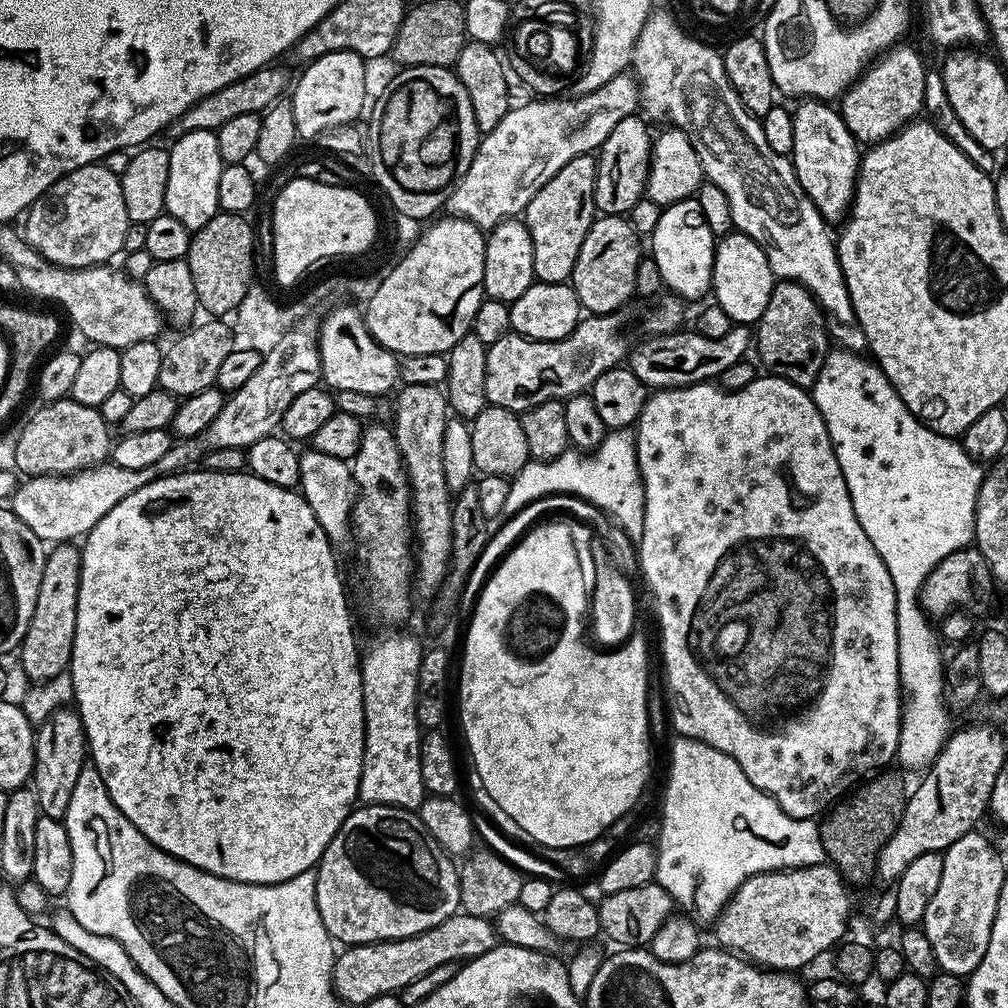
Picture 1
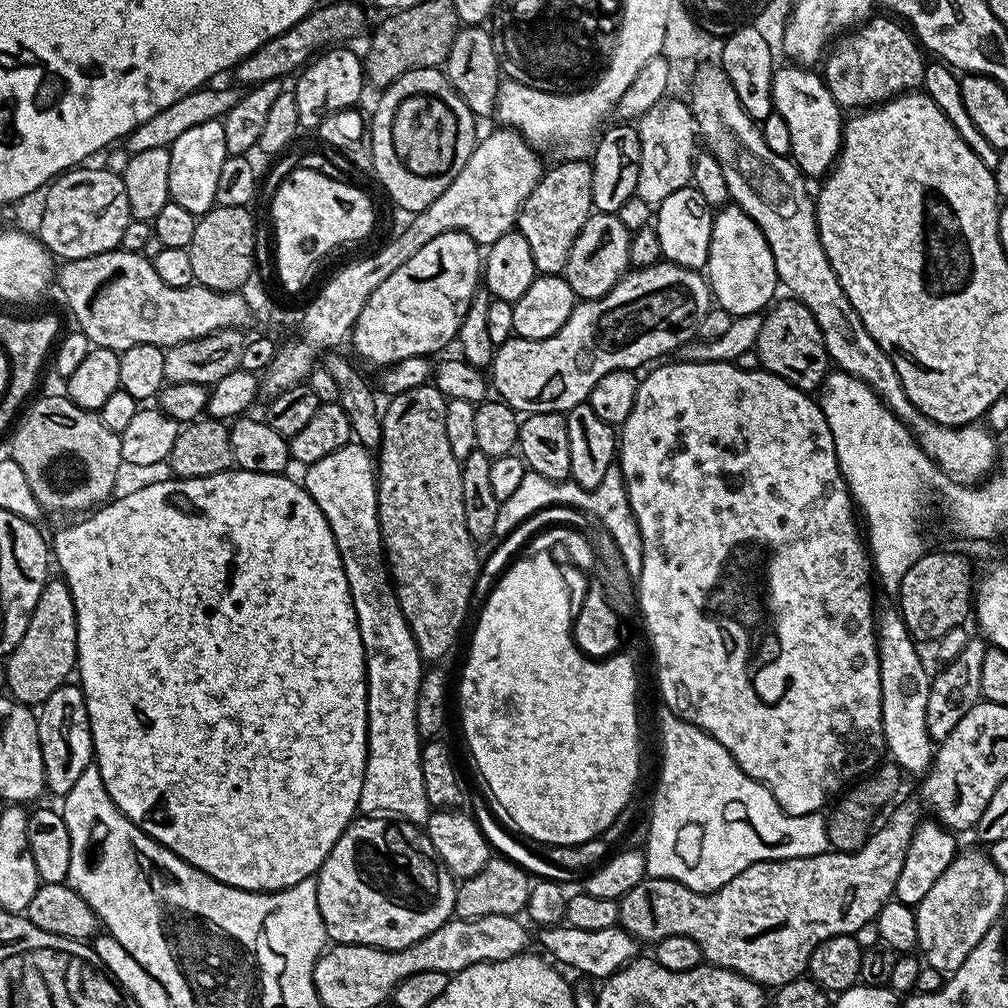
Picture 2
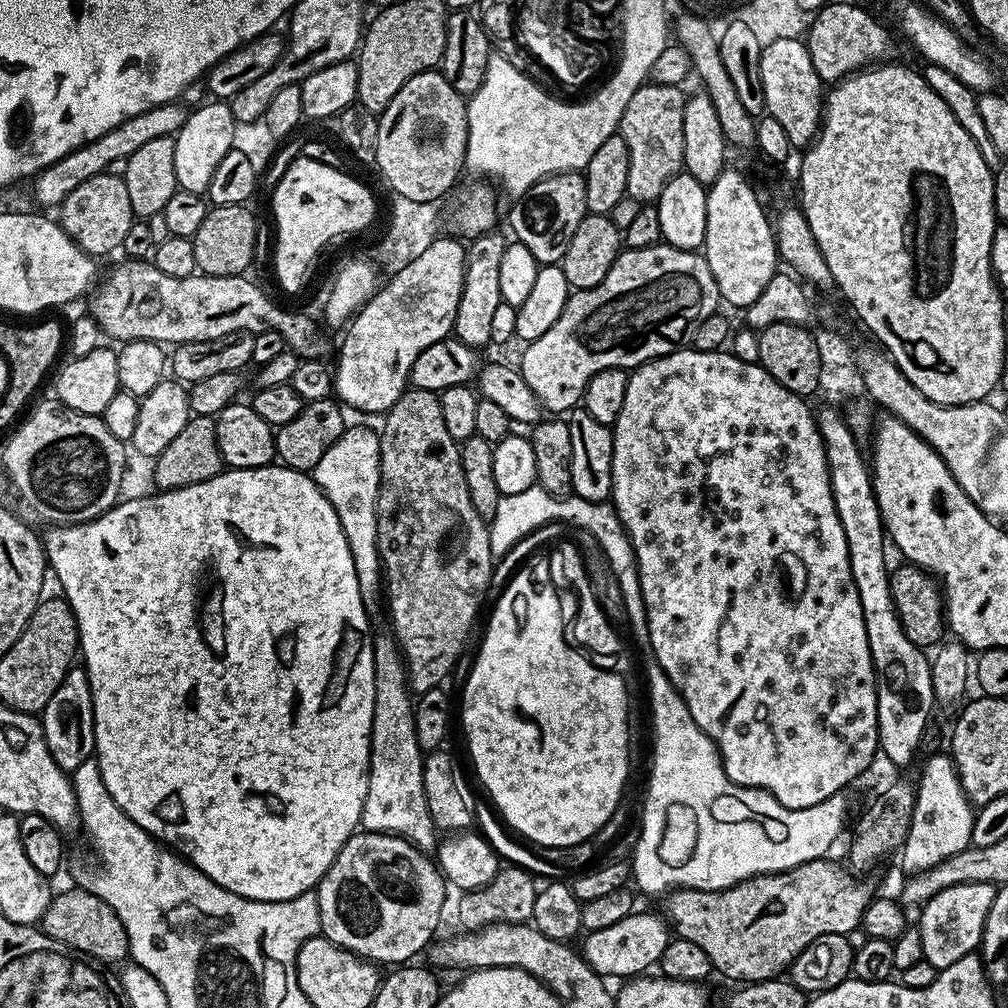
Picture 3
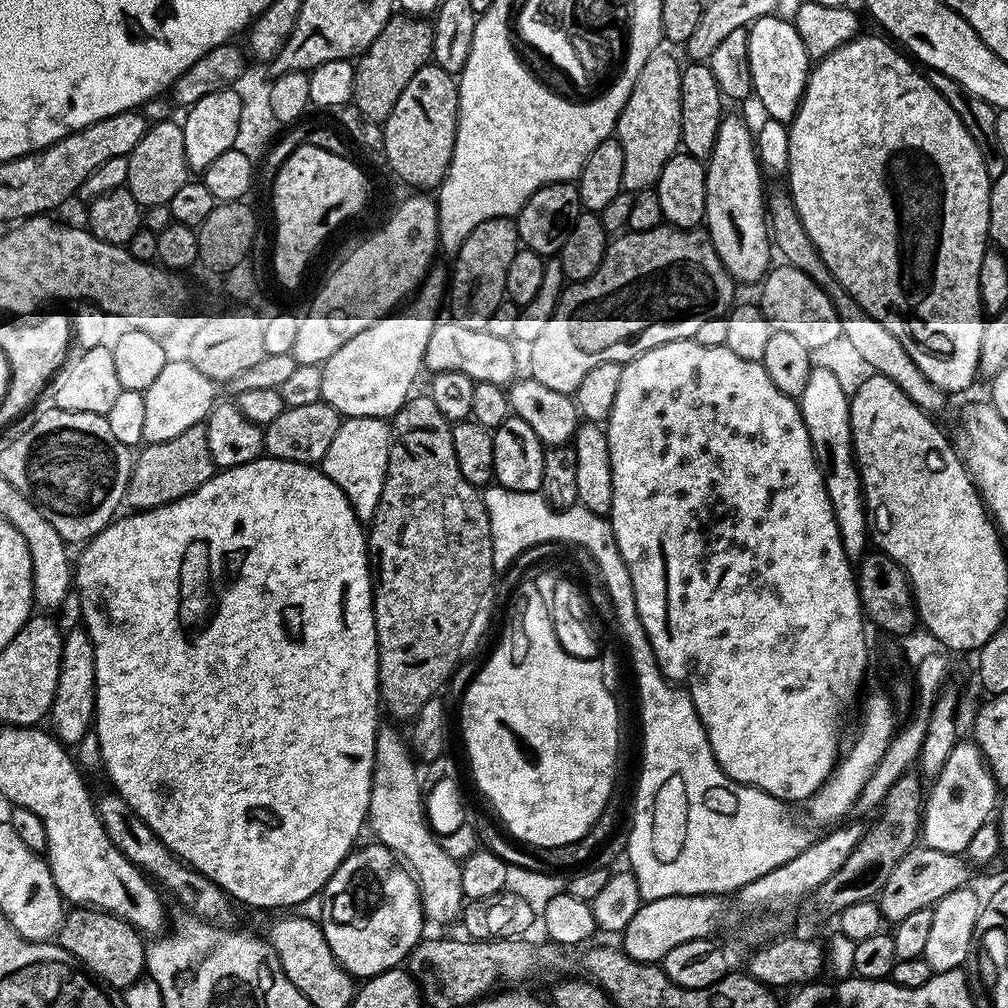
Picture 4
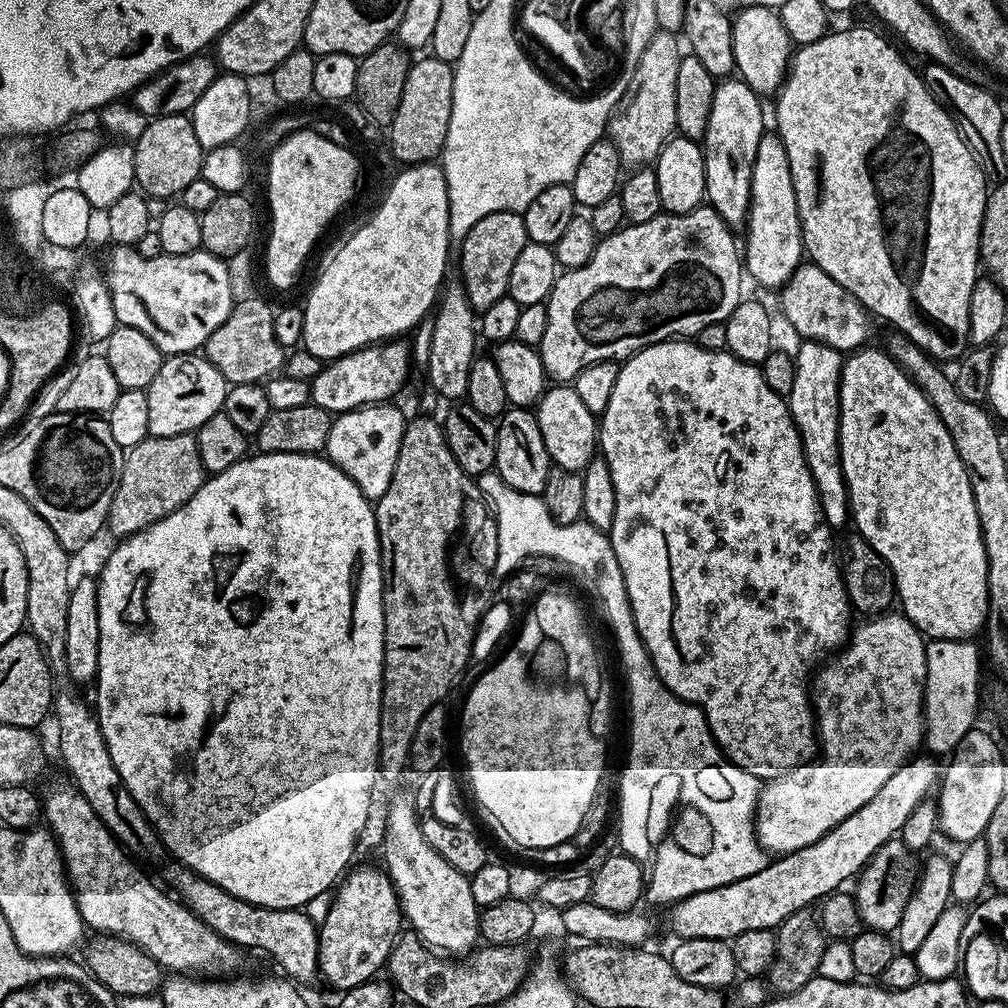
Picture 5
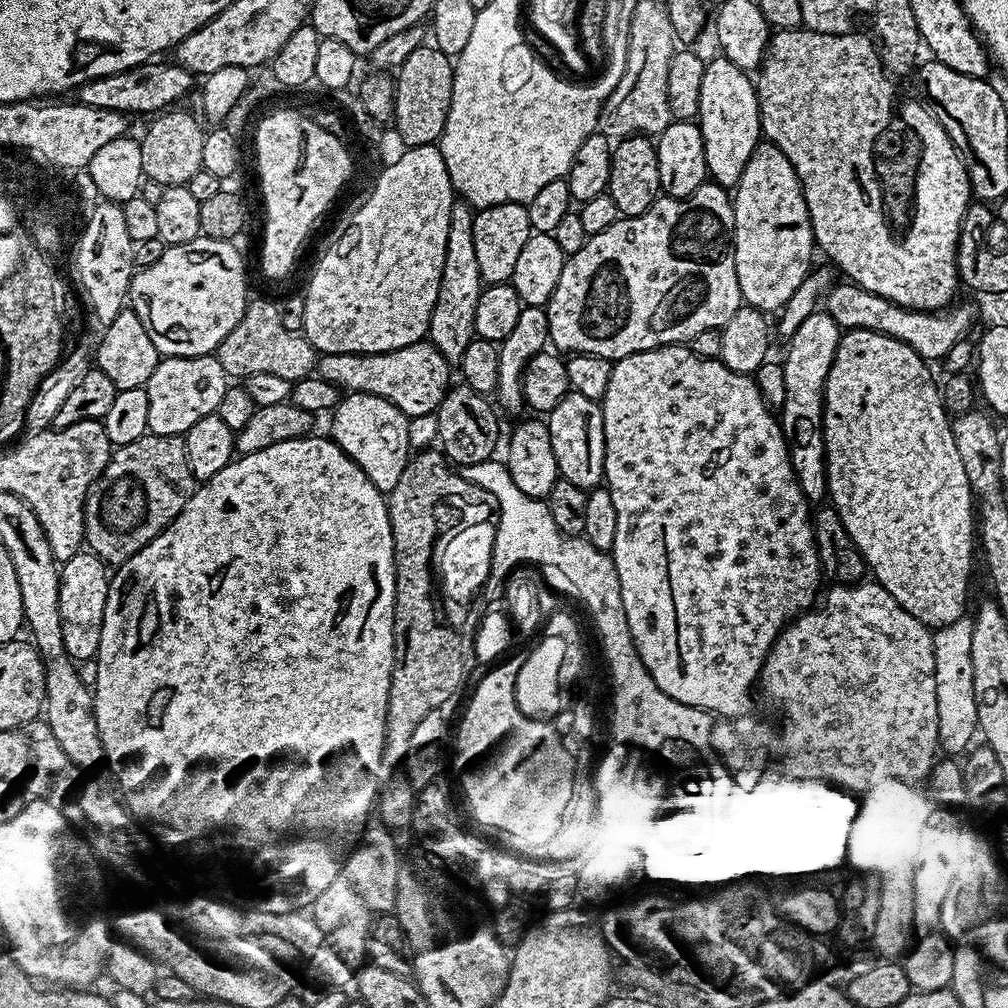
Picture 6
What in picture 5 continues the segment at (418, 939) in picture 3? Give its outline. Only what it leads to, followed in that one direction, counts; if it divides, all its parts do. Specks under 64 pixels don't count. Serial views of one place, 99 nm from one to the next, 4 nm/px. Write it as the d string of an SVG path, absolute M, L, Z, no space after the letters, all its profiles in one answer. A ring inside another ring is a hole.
M377 866L373 872L351 872L339 881L332 896L330 910L318 928L319 975L322 980L324 976L330 987L340 988L339 990L371 981L377 975L375 972L387 965L390 950L402 931L400 900L396 897L396 888L387 871Z

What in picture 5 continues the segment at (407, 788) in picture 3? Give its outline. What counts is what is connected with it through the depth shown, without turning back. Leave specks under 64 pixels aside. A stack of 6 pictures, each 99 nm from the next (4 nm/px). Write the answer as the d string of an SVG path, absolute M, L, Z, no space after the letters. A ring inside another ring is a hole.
M411 795L396 796L388 804L382 864L396 888L403 919L412 923L409 924L411 931L418 933L429 948L460 958L477 947L482 910L474 902L474 894L470 894L470 879L454 870L454 866L426 842L426 834L420 829L416 801Z

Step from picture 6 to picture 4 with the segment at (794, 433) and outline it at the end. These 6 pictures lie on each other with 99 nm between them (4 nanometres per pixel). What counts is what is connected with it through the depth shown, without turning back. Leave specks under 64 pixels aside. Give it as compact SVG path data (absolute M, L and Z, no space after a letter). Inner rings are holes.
M813 367L810 378L806 378L806 390L798 397L802 422L810 434L816 464L834 510L838 534L842 538L844 553L850 558L865 555L870 544L868 509L864 507L864 488L860 485L860 471L856 465L856 451L852 445L850 426L850 396L844 393L844 384L828 368Z

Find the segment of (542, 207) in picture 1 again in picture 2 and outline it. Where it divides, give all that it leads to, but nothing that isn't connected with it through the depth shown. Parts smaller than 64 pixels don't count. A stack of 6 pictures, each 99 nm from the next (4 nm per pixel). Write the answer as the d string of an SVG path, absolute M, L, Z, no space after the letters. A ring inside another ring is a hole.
M561 159L558 163L553 168L549 167L540 177L538 186L534 186L516 219L516 228L524 235L526 242L530 242L530 254L534 254L537 273L545 276L563 273L570 246L574 246L578 230L582 230L594 211L591 163L587 159Z

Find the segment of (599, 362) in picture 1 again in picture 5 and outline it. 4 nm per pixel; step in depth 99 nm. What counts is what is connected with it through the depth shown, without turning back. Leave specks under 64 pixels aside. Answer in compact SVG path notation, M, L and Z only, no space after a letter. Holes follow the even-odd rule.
M701 206L689 212L664 212L654 218L650 218L650 222L628 224L614 234L603 237L597 243L594 254L590 258L590 262L586 262L586 266L570 268L561 271L557 275L552 292L546 301L546 307L548 309L546 334L542 334L538 351L549 377L556 382L571 382L576 379L576 376L582 369L594 362L602 362L603 360L620 362L631 356L632 353L640 352L651 344L660 344L663 340L671 340L673 338L695 338L698 330L702 330L702 326L723 324L742 299L742 293L740 293L742 256L738 251L738 240L736 244L736 240L732 236L735 236L733 229L729 228L725 220L711 206Z

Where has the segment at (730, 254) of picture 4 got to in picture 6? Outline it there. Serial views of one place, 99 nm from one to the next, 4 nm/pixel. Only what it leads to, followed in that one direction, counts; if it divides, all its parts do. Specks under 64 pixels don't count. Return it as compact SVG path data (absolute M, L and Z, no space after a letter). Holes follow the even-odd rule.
M722 54L717 55L717 60L705 63L698 123L709 177L726 189L735 189L742 170L746 170L746 162L750 162L750 154L762 142L760 107L753 77Z

